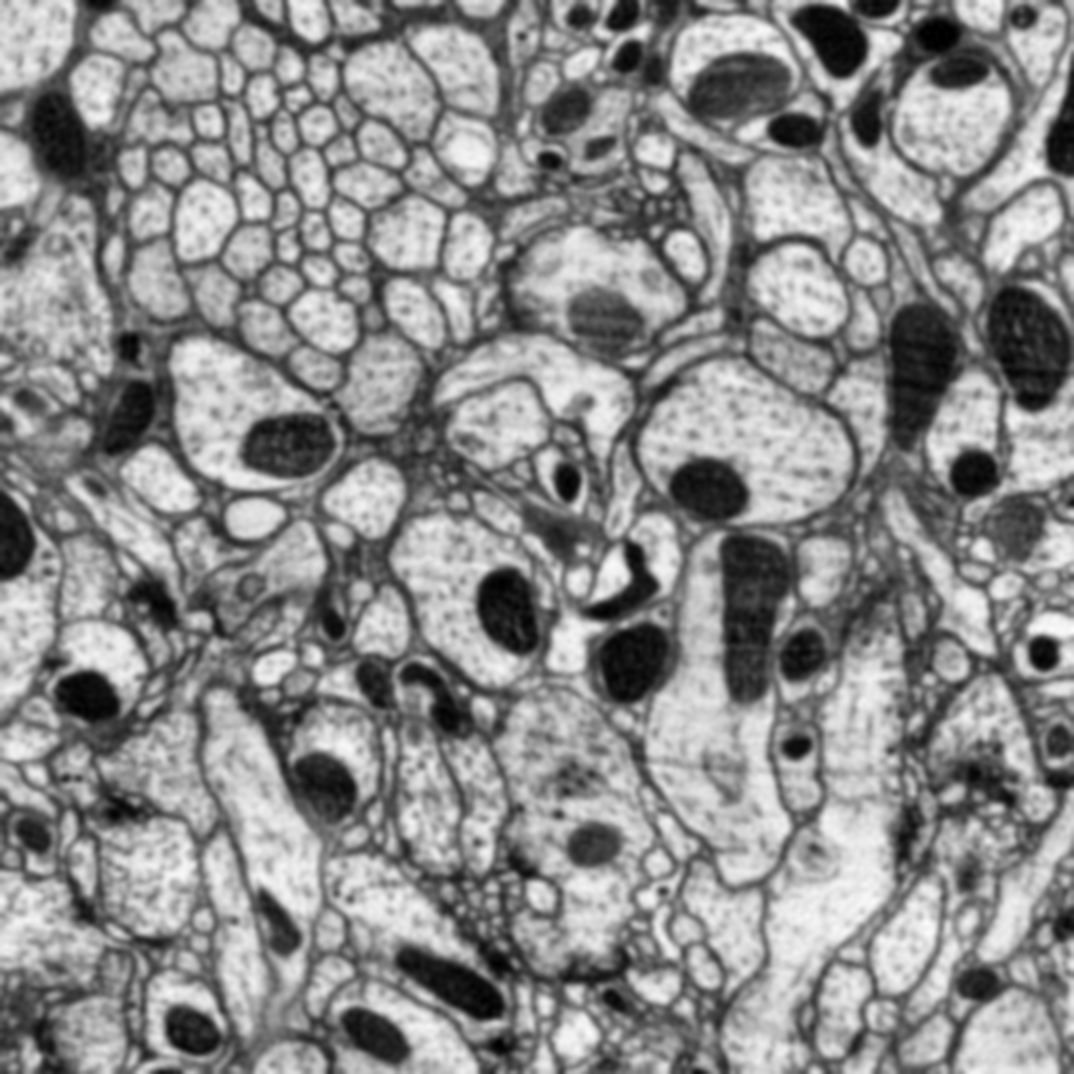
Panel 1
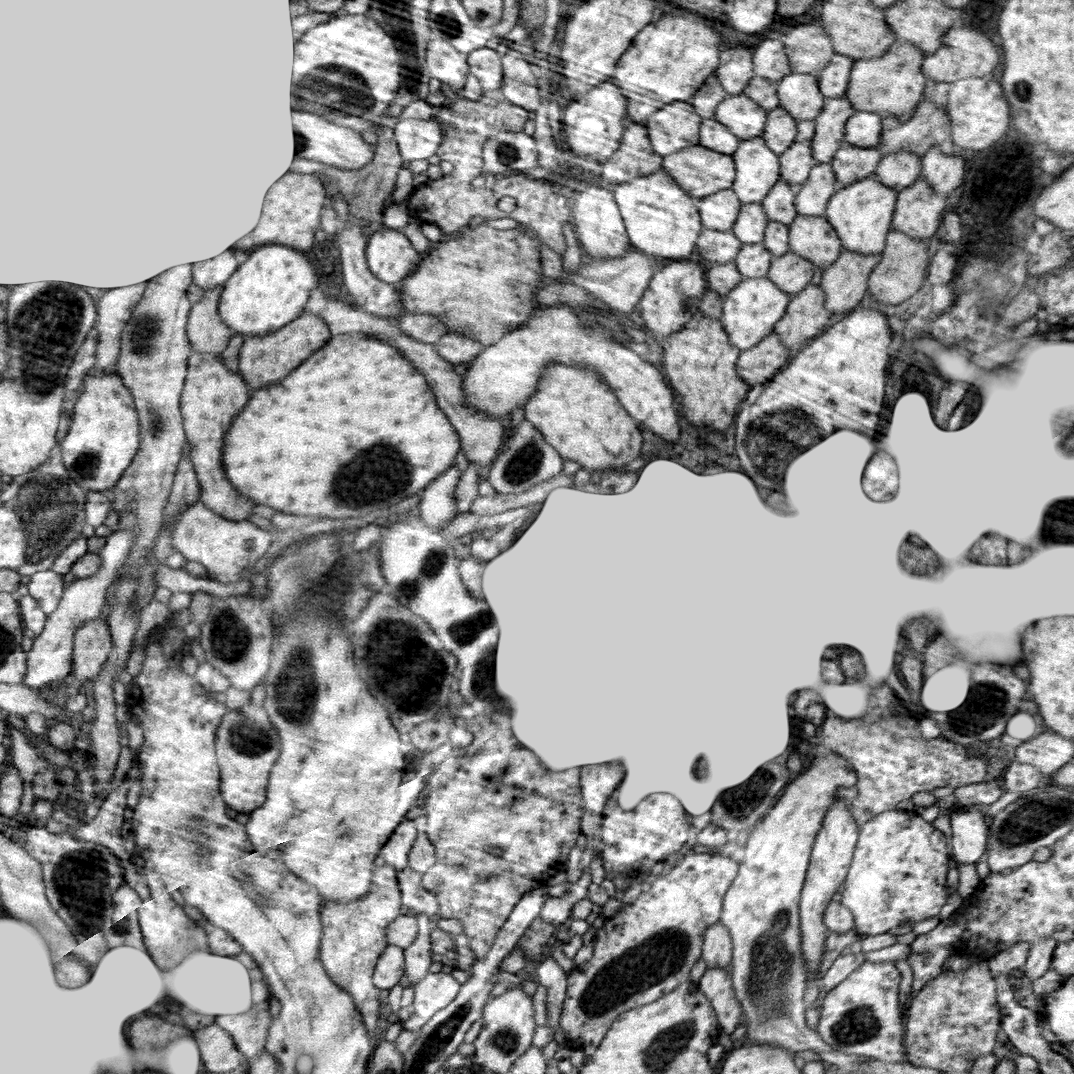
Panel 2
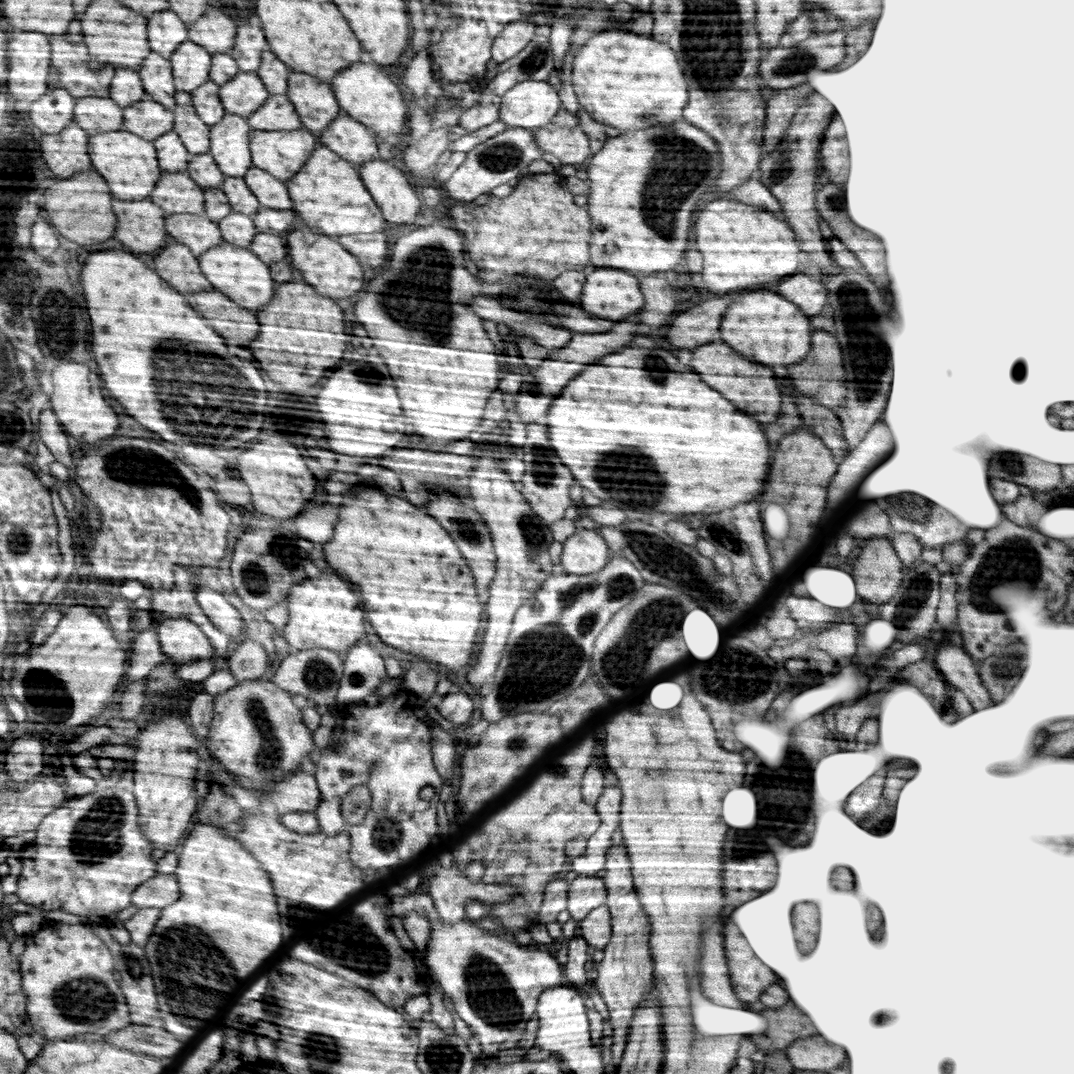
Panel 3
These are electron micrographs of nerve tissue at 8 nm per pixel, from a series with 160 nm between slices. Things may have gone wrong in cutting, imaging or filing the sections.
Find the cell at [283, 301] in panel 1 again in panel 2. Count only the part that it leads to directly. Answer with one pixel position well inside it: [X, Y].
[792, 273]

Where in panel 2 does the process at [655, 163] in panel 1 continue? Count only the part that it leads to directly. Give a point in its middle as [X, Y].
[417, 139]

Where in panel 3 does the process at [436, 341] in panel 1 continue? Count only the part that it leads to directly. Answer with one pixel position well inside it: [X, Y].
[331, 271]

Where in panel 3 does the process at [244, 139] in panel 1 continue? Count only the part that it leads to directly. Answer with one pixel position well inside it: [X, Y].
[154, 75]

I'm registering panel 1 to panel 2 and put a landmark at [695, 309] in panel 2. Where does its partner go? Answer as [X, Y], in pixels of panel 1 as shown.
[382, 309]

